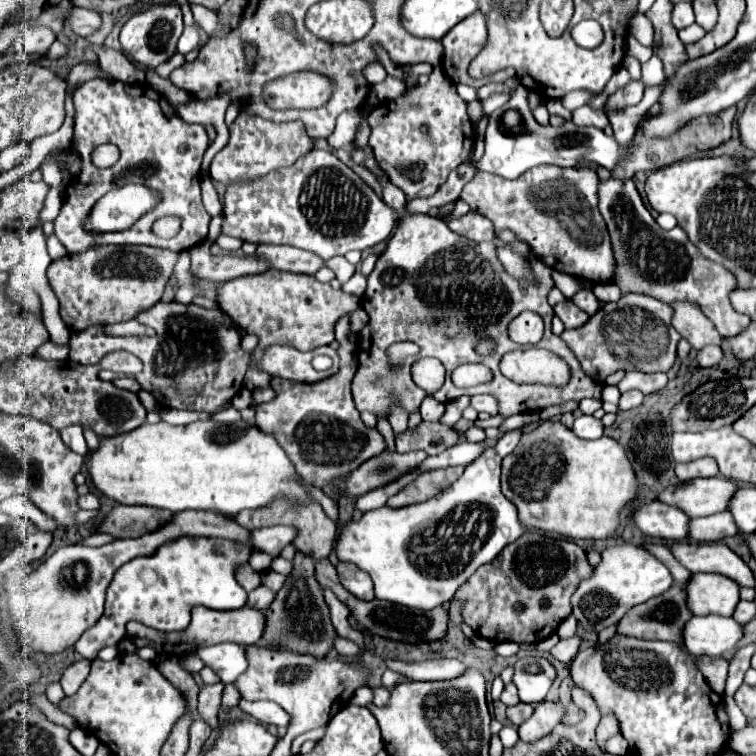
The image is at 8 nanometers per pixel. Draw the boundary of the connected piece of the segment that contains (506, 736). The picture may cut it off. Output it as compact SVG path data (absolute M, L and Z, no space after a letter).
M504 726L500 730L500 740L504 744L504 748L510 748L518 742L518 732L516 732L516 726Z

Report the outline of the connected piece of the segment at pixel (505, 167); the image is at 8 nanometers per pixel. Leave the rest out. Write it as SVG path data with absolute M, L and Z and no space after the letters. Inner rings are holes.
M516 86L514 96L496 112L490 114L490 122L486 128L486 152L476 162L476 172L490 172L504 178L518 178L526 170L542 164L554 164L560 168L574 168L574 166L604 166L608 170L616 168L624 158L630 156L630 148L636 146L636 140L630 140L628 144L618 144L614 138L607 136L598 128L580 128L572 122L572 118L566 118L564 126L542 126L532 116L532 110L528 106L528 90L524 86ZM516 110L522 116L522 132L512 132L504 126L504 112Z

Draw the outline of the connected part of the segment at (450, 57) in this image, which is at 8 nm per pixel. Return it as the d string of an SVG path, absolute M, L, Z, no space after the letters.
M474 12L466 20L458 22L440 42L444 46L442 68L452 82L460 82L466 76L468 62L472 62L476 50L482 50L488 40L486 18L482 12Z

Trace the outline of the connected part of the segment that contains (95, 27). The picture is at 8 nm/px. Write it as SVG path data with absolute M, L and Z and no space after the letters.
M74 6L70 16L64 20L64 26L70 26L78 36L88 38L88 36L92 36L94 32L98 32L102 28L102 18L100 18L98 12Z

